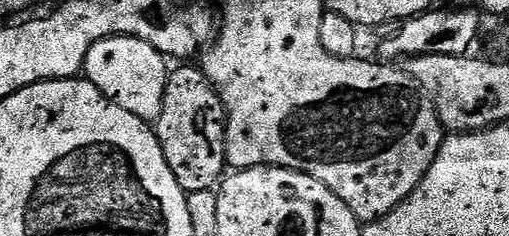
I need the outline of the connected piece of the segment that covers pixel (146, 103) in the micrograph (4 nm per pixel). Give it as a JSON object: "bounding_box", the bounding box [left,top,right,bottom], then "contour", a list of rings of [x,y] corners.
{"bounding_box":[83,38,170,120],"contour":[[[104,38],[96,42],[94,48],[90,48],[83,73],[87,81],[93,82],[111,102],[118,104],[118,108],[126,108],[126,112],[145,120],[155,120],[160,115],[160,105],[168,83],[170,66],[167,64],[165,55],[142,40]]]}

